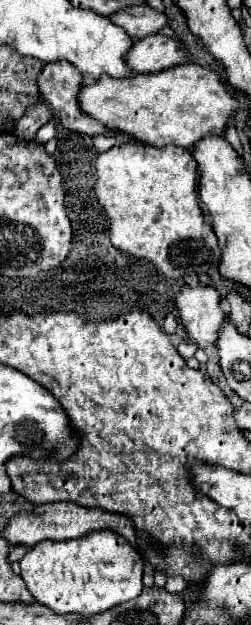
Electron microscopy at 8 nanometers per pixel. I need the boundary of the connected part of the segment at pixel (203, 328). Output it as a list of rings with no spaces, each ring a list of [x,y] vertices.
[[[184,285],[176,297],[176,309],[186,327],[188,337],[198,347],[208,347],[216,341],[218,329],[226,319],[220,307],[220,293],[210,285]]]

